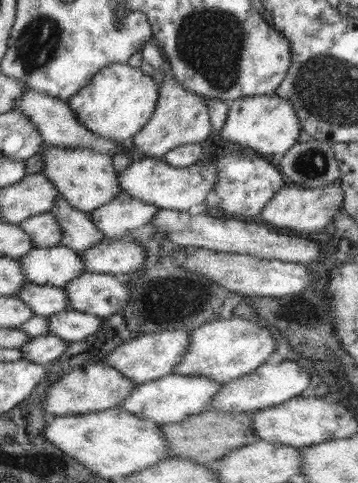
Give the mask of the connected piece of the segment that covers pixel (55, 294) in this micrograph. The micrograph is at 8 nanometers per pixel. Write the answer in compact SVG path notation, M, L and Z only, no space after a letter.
M28 284L16 296L34 311L34 315L47 317L70 309L67 293L63 287Z

